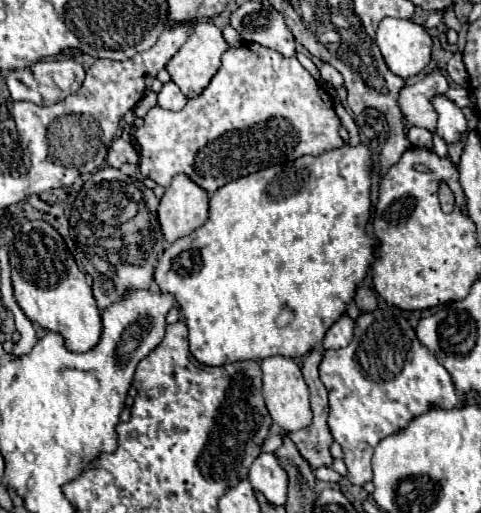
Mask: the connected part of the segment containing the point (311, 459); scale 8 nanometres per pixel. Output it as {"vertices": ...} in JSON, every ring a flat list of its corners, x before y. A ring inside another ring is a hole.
{"vertices":[[313,349,303,359,303,377,311,391,311,409,313,409,313,421,305,429,291,431,289,439,295,443,301,457,309,463,309,467,315,471,319,467,331,467,333,457,329,453,329,447,333,443,333,435,327,427,327,389,319,381,317,367,321,363,321,349]]}

